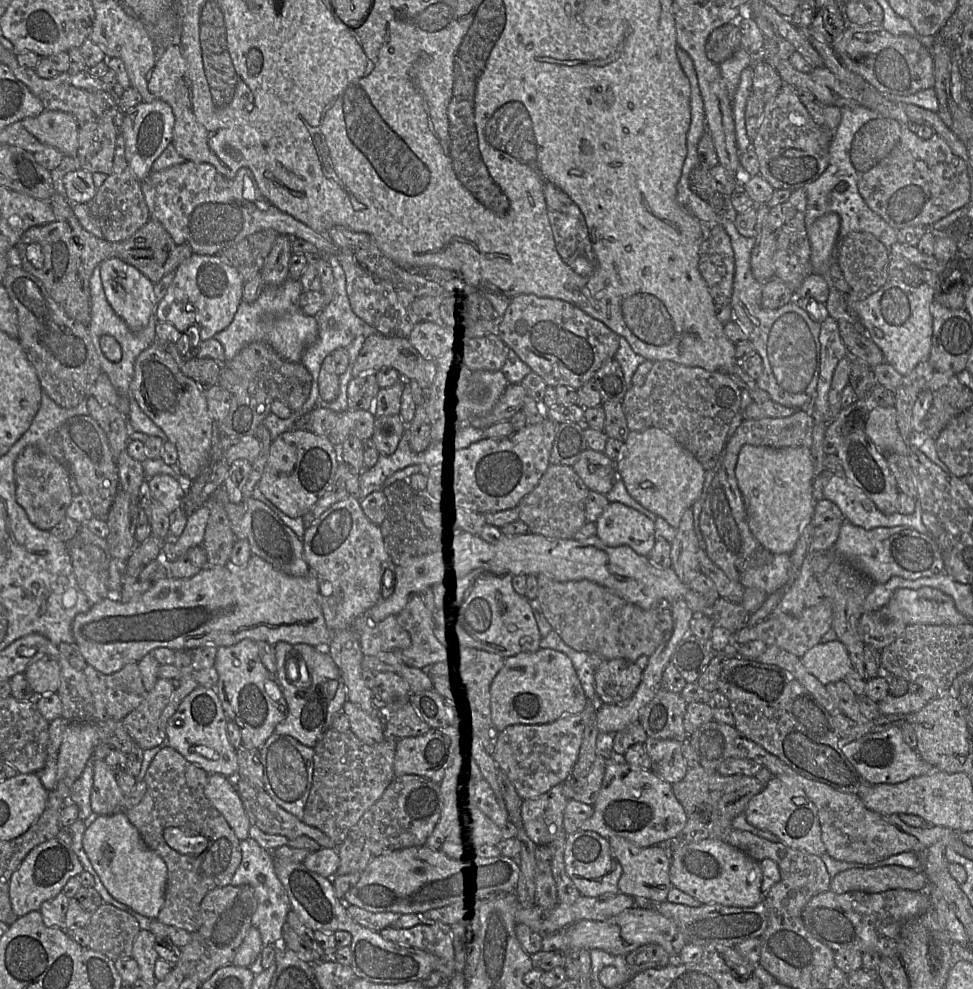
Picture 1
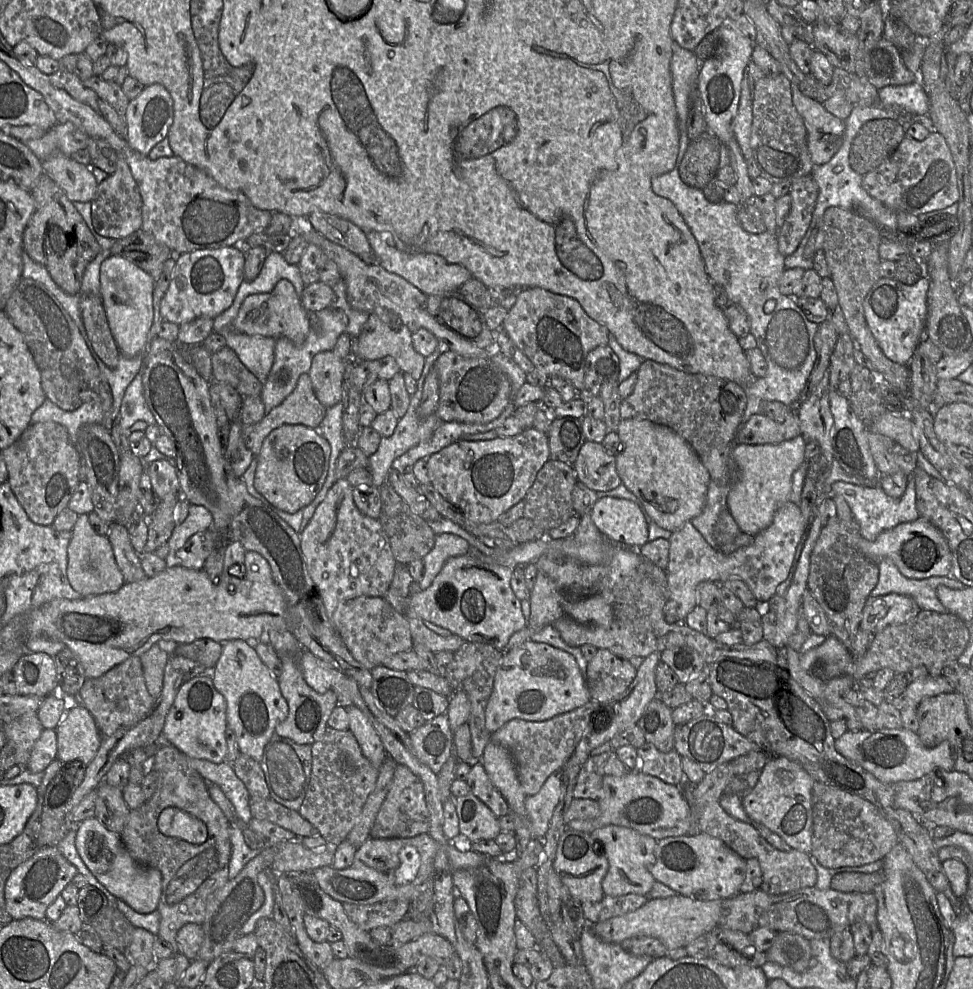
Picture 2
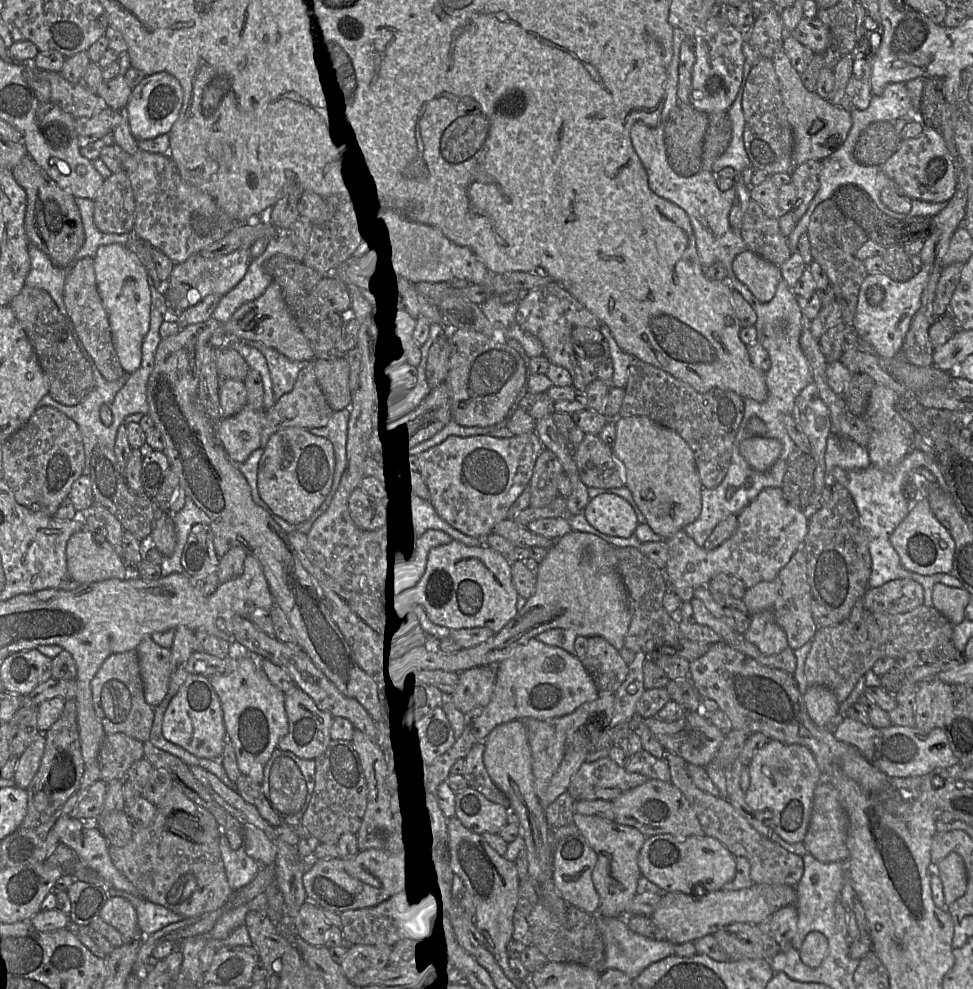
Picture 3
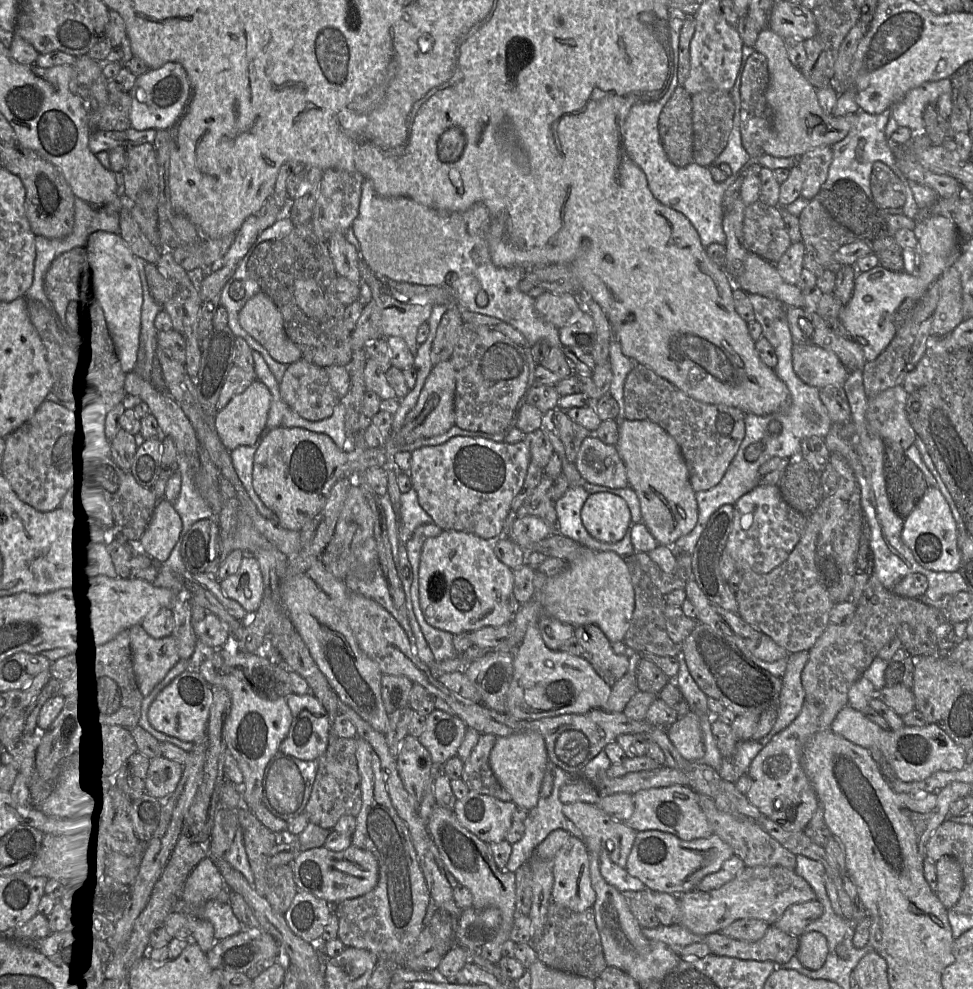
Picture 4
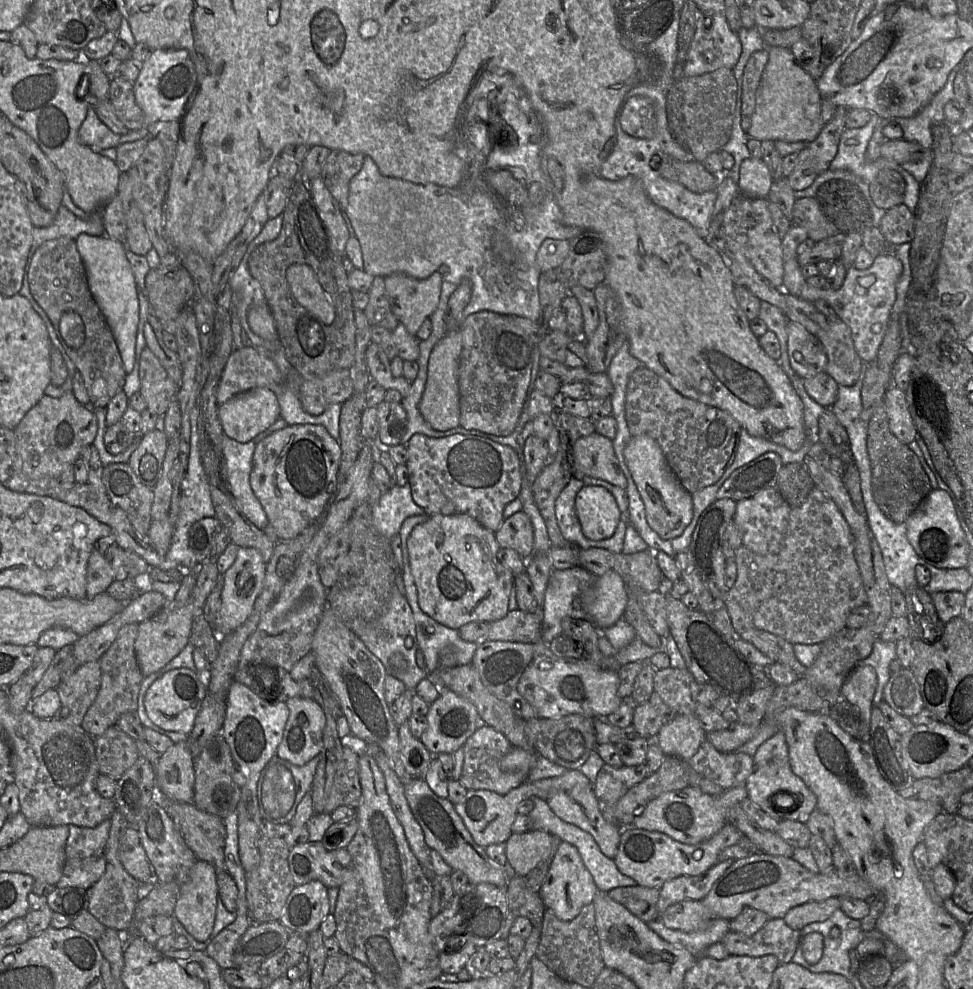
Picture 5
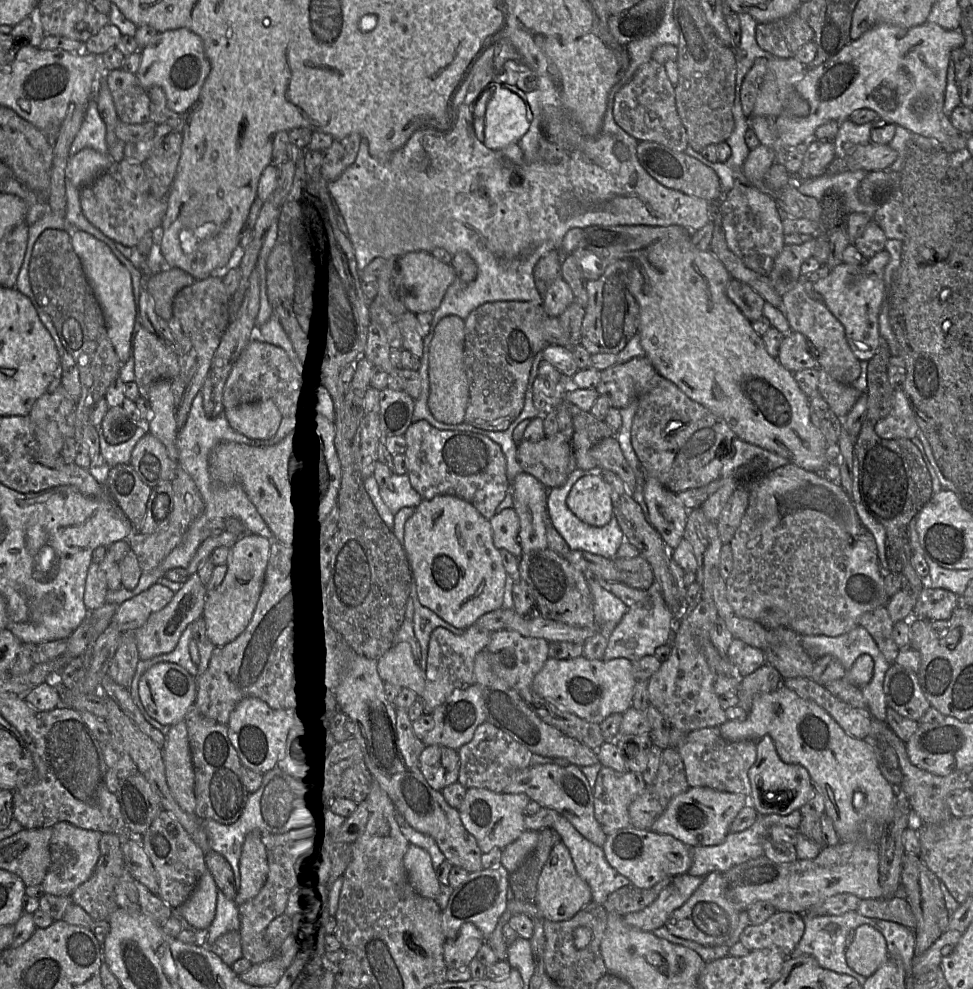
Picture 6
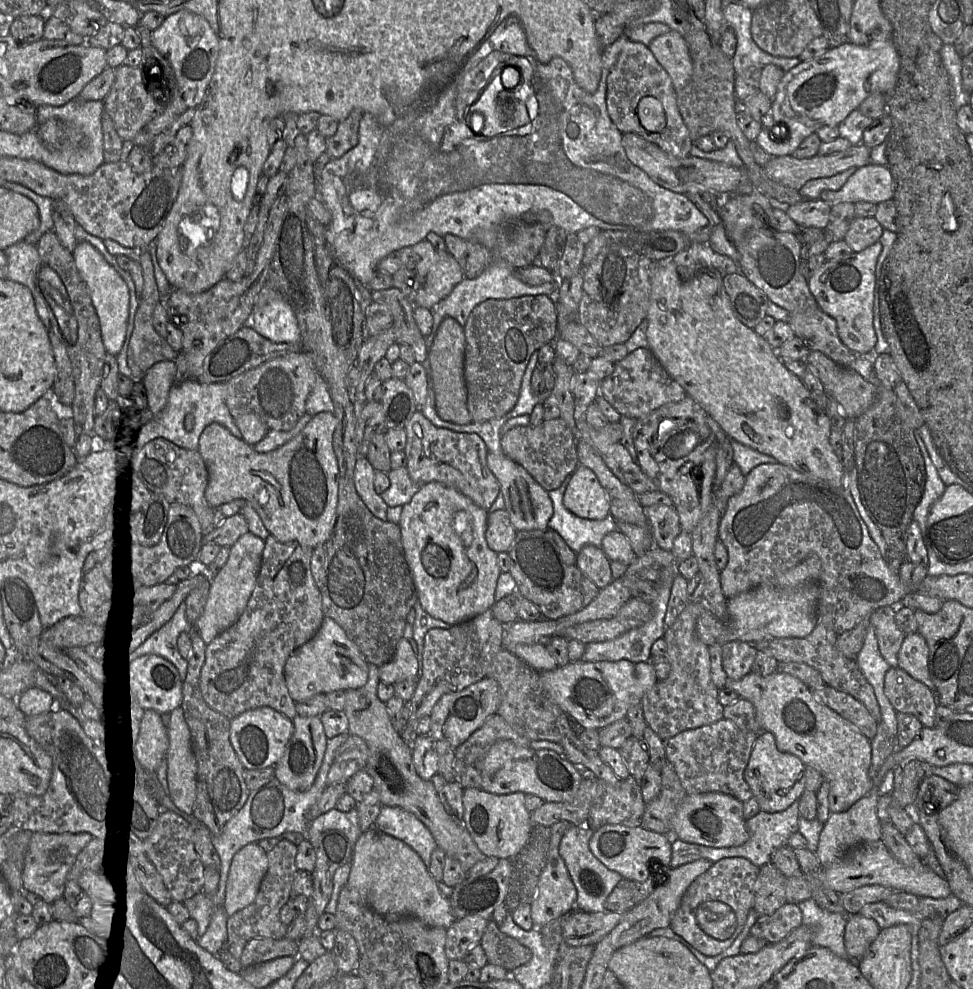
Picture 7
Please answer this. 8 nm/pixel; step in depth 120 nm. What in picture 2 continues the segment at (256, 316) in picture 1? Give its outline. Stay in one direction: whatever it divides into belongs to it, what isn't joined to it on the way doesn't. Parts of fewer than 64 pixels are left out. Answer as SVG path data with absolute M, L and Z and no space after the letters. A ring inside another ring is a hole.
M242 302L239 305L231 305L228 311L215 317L212 329L224 337L227 346L253 371L258 380L264 383L273 364L276 339L234 330L232 324L241 304Z

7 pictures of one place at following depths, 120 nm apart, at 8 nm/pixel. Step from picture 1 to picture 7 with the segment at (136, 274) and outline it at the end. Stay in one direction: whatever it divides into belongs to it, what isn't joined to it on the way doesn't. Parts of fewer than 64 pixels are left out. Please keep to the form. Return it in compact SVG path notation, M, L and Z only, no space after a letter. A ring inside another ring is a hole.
M87 241L77 242L73 250L76 267L85 281L100 321L102 341L107 353L117 356L127 331L129 317L129 290L126 282L104 256Z

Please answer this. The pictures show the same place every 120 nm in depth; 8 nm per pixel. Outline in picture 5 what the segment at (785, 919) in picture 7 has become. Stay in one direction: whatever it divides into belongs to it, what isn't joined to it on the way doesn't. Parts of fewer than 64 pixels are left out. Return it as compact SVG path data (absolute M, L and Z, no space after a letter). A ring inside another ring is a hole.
M771 918L758 932L751 936L729 932L722 940L730 955L761 957L774 955L781 964L792 962L800 943L800 932L789 927L784 918Z

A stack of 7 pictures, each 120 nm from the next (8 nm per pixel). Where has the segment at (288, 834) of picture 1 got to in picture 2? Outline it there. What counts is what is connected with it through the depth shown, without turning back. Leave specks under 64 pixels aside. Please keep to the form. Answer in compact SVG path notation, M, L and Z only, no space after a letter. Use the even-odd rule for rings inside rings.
M250 796L249 807L252 818L269 821L291 831L297 838L318 834L317 829L298 811L291 810L276 801Z

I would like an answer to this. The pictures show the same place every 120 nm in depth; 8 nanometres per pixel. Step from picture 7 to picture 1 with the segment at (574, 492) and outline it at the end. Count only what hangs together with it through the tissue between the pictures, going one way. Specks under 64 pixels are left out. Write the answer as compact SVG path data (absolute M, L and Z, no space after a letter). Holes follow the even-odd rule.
M610 503L595 525L597 536L605 545L629 546L641 556L648 557L656 542L654 523L622 503Z

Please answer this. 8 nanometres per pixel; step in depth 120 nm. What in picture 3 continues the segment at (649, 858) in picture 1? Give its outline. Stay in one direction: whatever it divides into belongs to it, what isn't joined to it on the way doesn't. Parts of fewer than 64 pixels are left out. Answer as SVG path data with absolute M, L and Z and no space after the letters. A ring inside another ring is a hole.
M574 813L573 823L598 856L592 871L592 881L600 898L597 914L603 917L621 917L625 906L637 894L637 884L642 877L638 856L647 837L632 826L598 816Z

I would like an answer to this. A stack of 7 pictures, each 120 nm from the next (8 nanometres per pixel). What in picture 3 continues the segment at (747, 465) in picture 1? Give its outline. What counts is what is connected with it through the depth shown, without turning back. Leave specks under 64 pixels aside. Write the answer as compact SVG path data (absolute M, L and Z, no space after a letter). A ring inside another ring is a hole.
M750 437L740 444L740 453L755 470L766 472L779 459L782 444L774 438Z

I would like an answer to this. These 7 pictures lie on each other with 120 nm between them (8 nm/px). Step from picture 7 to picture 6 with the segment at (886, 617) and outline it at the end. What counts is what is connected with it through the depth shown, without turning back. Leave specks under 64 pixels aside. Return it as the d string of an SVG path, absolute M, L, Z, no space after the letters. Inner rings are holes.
M887 606L864 613L859 619L859 626L864 627L872 635L886 660L894 664L900 648L893 637L894 623Z

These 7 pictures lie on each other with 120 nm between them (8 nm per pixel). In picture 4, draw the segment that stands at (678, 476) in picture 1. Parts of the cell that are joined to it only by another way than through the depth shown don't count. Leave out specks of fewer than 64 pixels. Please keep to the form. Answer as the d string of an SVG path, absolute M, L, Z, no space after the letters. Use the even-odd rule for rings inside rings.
M624 420L619 425L619 436L615 446L626 467L629 487L636 492L639 498L645 526L660 545L672 548L679 538L692 531L698 520L696 492L690 483L687 465L678 443L666 430L654 422Z

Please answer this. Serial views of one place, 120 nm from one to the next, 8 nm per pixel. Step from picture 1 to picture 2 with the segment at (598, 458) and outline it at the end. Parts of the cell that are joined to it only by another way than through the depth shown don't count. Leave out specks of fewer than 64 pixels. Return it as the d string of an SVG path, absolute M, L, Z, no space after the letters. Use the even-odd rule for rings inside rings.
M586 440L572 466L578 481L596 492L615 489L622 483L616 470L615 455L601 443Z

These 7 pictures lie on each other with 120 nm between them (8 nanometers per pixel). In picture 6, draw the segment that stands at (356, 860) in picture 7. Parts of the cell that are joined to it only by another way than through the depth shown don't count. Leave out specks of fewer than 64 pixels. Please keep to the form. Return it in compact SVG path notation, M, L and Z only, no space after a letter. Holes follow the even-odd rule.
M409 844L403 857L403 865L407 879L415 891L423 897L436 900L440 883L429 854L422 848Z

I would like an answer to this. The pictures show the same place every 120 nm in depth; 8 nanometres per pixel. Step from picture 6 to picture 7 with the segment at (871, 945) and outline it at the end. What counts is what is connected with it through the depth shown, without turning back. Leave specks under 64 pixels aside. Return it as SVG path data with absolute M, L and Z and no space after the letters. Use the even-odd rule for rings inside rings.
M860 913L848 917L845 928L844 944L847 953L857 959L862 959L872 942L877 938L881 928L875 920Z

